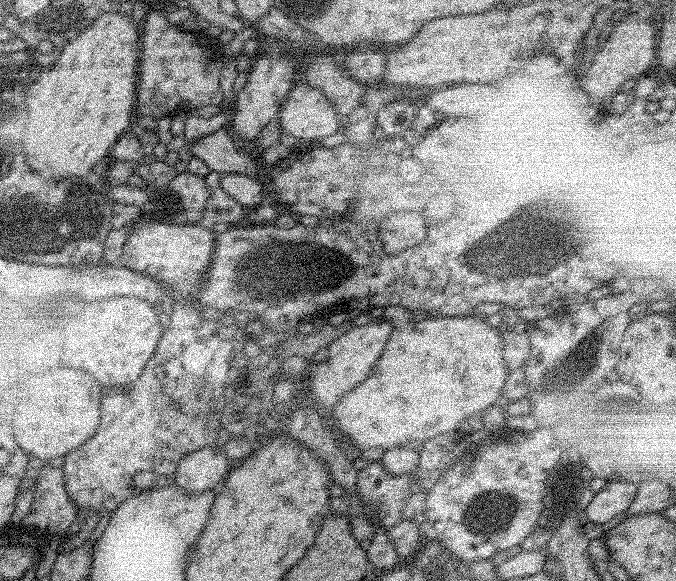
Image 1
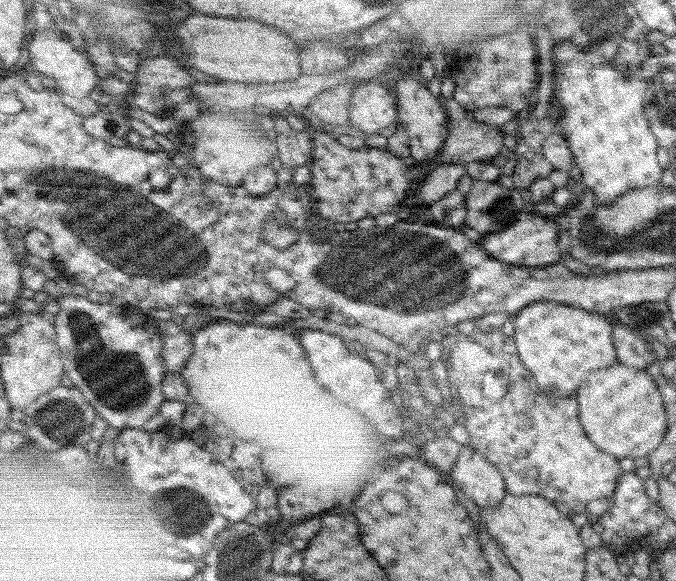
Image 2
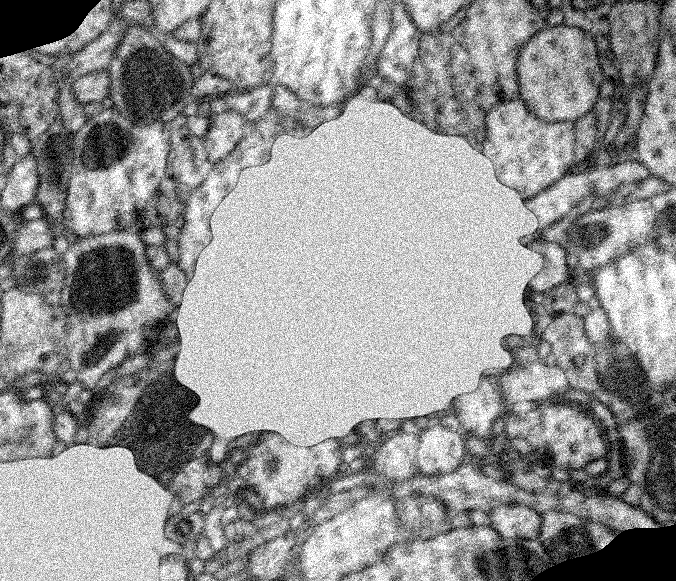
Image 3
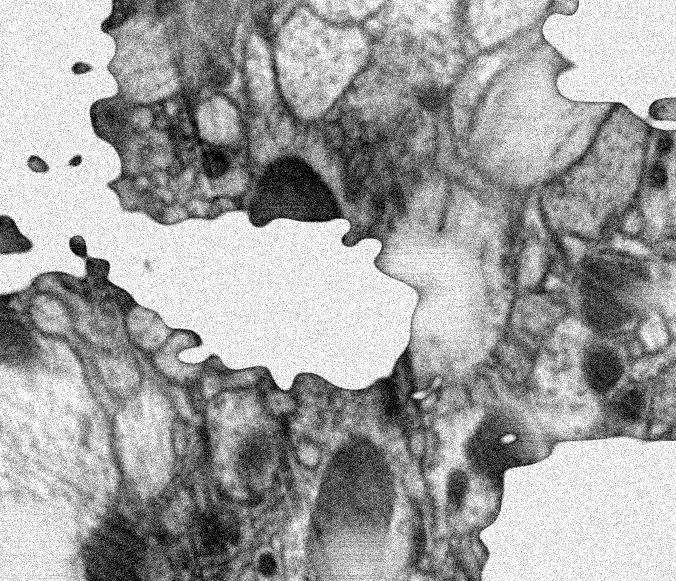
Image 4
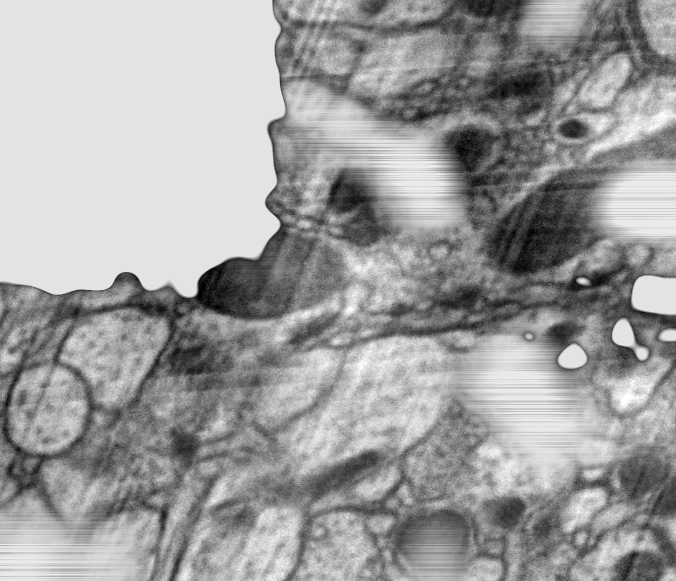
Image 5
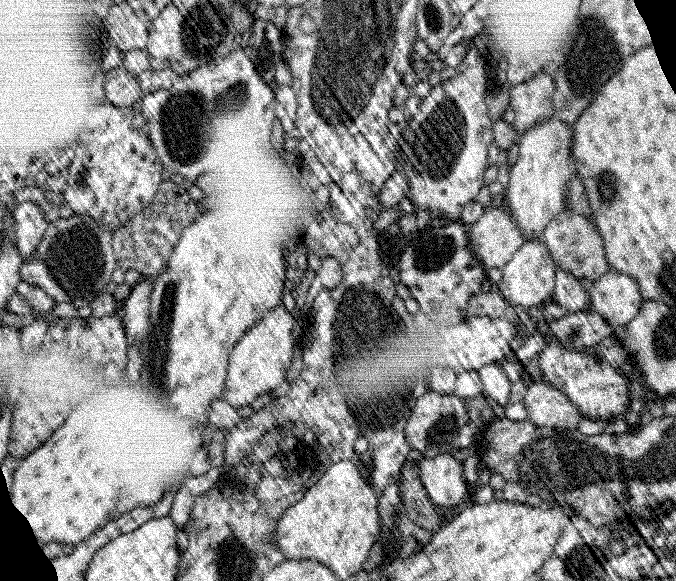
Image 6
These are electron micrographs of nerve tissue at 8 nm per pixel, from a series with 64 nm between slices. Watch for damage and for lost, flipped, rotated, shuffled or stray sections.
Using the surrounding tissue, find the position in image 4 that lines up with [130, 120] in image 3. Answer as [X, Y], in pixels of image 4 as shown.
[603, 329]

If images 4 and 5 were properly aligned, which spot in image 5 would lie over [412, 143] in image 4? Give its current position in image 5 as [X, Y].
[225, 411]

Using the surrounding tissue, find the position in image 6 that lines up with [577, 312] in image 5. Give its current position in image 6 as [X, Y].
[256, 64]

